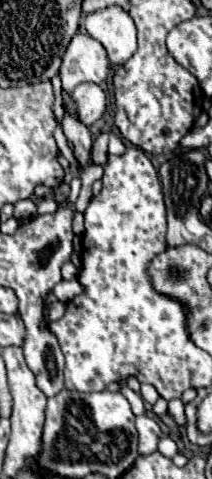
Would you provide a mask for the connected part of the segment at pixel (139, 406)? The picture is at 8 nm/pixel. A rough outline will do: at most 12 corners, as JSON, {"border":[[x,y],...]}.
{"border":[[125,380],[121,384],[121,394],[129,400],[135,416],[145,414],[143,398],[135,394]]}

